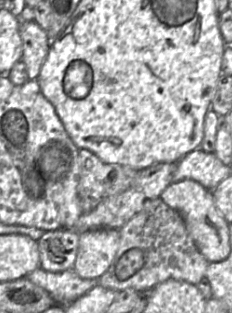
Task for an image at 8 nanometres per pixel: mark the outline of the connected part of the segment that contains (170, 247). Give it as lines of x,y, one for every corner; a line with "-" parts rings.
160,197
146,201
141,210
119,229
119,234
119,247
110,267
98,279
99,286
116,292
134,289
141,294
168,279
182,280
196,285
203,277
206,277
209,261
196,247
187,231
183,217

